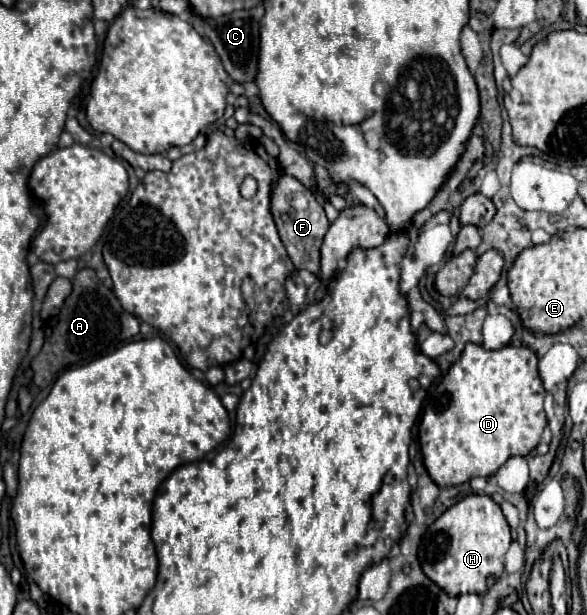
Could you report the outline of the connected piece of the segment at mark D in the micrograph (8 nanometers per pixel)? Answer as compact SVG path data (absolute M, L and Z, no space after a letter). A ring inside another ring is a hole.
M468 343L462 351L462 357L450 367L436 387L432 401L426 401L420 419L420 451L432 481L440 487L462 485L472 477L494 475L514 455L528 455L540 443L542 431L546 427L544 395L546 391L538 377L538 357L532 349L524 345L508 345L488 351L482 345Z

